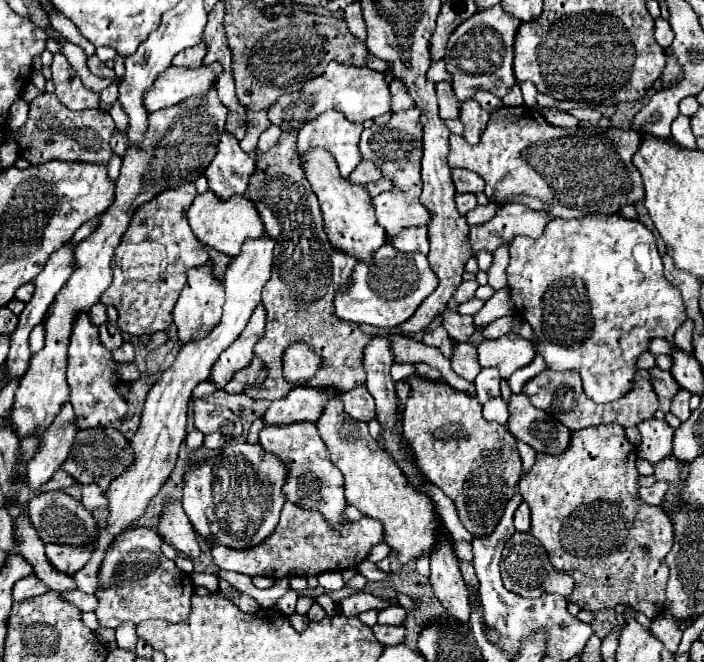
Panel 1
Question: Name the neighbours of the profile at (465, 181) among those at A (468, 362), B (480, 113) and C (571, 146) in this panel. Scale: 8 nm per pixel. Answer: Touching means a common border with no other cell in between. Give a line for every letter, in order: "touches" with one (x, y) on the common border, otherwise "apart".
A: apart
B: apart
C: touches (475, 172)

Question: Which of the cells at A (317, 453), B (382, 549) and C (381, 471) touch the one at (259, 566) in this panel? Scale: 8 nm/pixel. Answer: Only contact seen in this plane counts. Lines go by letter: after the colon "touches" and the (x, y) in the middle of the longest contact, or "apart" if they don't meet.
A: touches (317, 512)
B: touches (372, 546)
C: touches (380, 521)

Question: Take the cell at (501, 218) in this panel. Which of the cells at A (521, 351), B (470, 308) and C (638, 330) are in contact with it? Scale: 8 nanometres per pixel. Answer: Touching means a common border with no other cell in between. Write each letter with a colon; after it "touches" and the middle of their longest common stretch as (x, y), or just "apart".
A: apart
B: apart
C: touches (530, 236)

